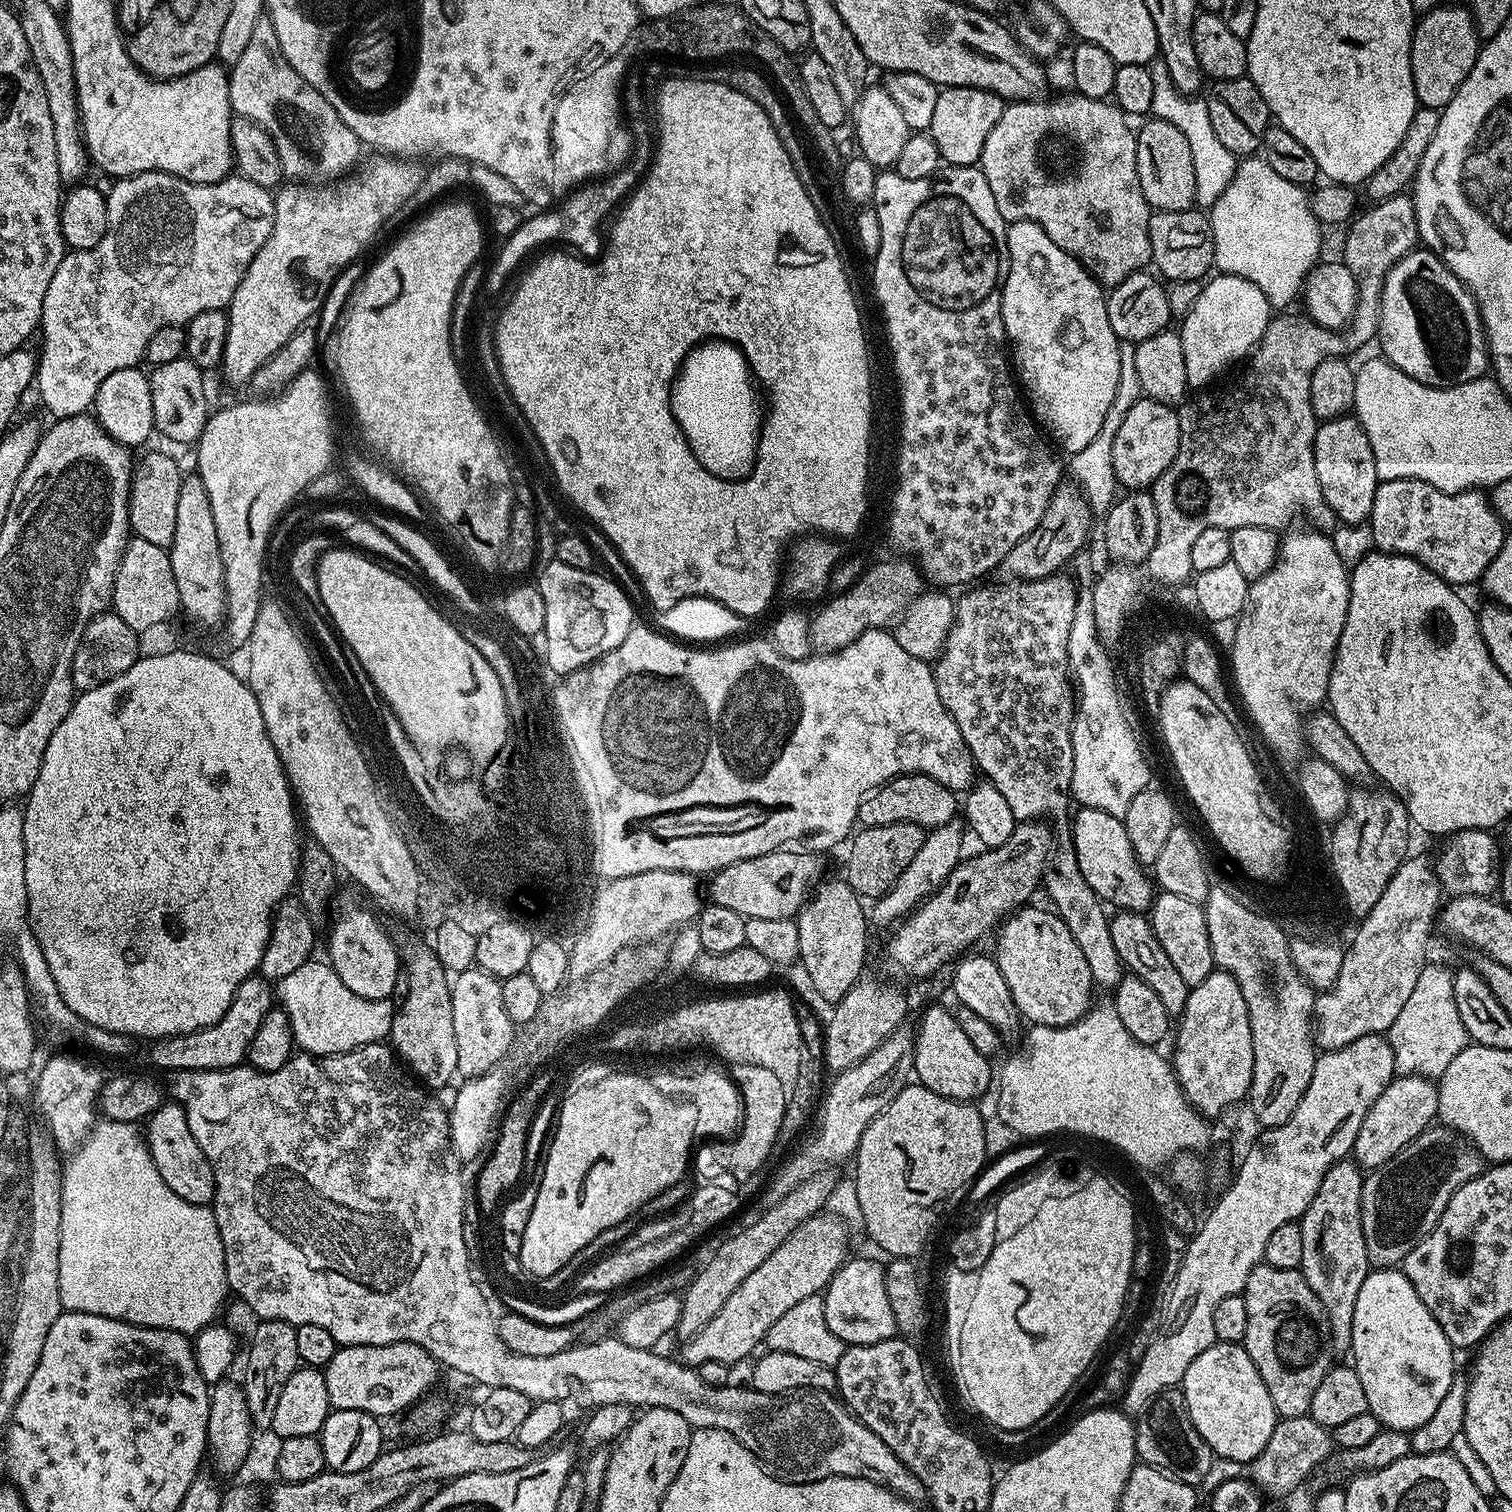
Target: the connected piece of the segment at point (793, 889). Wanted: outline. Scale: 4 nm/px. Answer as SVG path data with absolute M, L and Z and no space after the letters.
M775 852L749 860L733 860L730 866L711 873L706 896L711 903L726 906L726 910L734 910L734 914L745 918L792 918L807 904L810 893L825 875L820 860L823 859L815 852Z

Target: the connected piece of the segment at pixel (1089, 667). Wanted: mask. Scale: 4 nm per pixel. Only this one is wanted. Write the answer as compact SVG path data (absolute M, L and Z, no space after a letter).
M1088 594L1076 597L1074 620L1070 622L1070 642L1068 643L1068 671L1074 681L1074 715L1072 718L1072 749L1074 750L1074 778L1071 795L1077 805L1094 810L1102 810L1111 816L1121 818L1126 814L1130 802L1139 792L1149 787L1148 764L1144 752L1128 725L1128 716L1120 705L1120 688L1116 685L1116 672L1112 669L1109 649L1105 648L1095 628L1092 598Z

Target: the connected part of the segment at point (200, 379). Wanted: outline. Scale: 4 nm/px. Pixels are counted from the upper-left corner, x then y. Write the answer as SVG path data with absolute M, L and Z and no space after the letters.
M181 358L174 362L155 365L151 369L150 399L154 402L155 431L176 444L195 445L210 415L208 392L204 389L205 369L199 368L193 360Z

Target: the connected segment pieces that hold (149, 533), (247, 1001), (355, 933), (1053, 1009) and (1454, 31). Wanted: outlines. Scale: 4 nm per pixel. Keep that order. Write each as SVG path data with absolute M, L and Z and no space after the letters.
M148 452L135 461L132 486L128 494L128 522L135 539L154 542L162 549L172 547L174 528L178 526L178 490L182 471L172 456L164 452Z
M259 975L248 976L239 984L234 998L218 1023L184 1036L169 1036L149 1041L141 1047L141 1054L158 1068L170 1072L208 1071L210 1069L239 1067L247 1057L250 1042L257 1036L263 1018L274 1006L271 983Z
M359 891L342 892L335 897L334 915L327 929L327 963L332 965L338 978L342 978L342 983L354 990L354 994L371 1000L387 1000L393 995L391 992L396 983L402 980L402 956L398 944L396 948L387 930L380 925L379 918L360 901Z
M1032 907L1013 911L999 925L994 959L998 970L1002 970L1002 978L1006 978L1017 1013L1023 1019L1025 1016L1029 1025L1070 1026L1087 1015L1093 1003L1090 968L1082 950L1078 950L1078 942L1074 942L1074 934L1066 930L1066 922L1047 907Z
M1444 2L1438 8L1427 9L1417 19L1410 42L1410 70L1414 78L1417 105L1443 110L1450 98L1454 98L1458 86L1466 82L1466 74L1474 70L1481 47L1476 23L1467 7L1455 8Z

